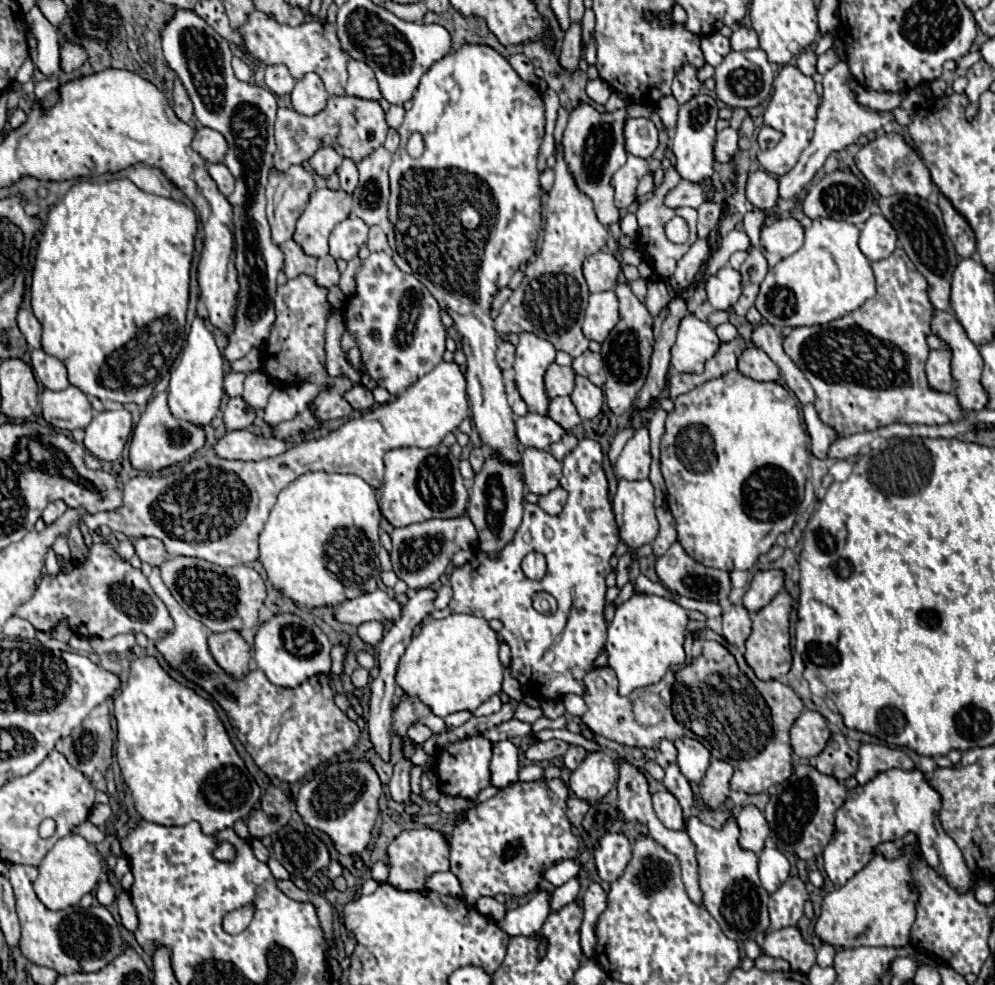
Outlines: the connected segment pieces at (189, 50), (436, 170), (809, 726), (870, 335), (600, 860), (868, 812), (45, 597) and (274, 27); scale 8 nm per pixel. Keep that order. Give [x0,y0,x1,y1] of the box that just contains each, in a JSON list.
[[162,9,284,363],[388,43,544,463],[790,711,832,759],[784,247,962,437],[594,833,632,883],[836,769,974,891],[16,543,174,643],[240,11,348,97]]

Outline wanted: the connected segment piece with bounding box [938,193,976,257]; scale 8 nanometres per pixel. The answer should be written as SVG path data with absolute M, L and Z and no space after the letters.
M938 193L938 205L944 213L944 223L946 223L946 235L948 239L952 239L956 253L960 257L972 257L972 253L976 251L976 239L974 239L974 231L968 225L968 221L952 207L952 203Z

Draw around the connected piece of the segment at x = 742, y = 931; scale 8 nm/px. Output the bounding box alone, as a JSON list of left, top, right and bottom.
[686,816,768,941]

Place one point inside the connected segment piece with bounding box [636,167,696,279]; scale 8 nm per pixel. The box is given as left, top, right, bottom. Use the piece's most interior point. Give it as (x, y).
(662, 254)

